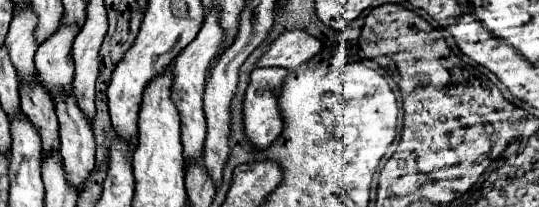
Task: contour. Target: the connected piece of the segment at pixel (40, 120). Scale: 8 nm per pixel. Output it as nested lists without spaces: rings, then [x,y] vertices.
[[[35,82],[33,86],[21,84],[21,110],[23,114],[27,114],[27,118],[31,118],[33,126],[43,138],[43,158],[59,150],[55,104],[39,82]]]

